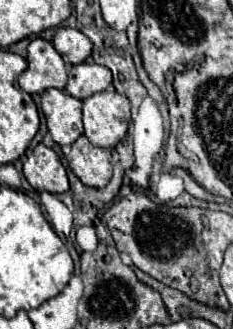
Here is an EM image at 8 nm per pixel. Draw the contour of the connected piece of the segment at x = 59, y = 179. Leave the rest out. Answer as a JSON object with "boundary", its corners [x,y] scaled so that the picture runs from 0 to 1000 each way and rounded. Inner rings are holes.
{"boundary":[[[155,441],[103,489],[103,538],[155,581],[275,587],[292,581],[283,514],[232,453],[197,441]]]}

